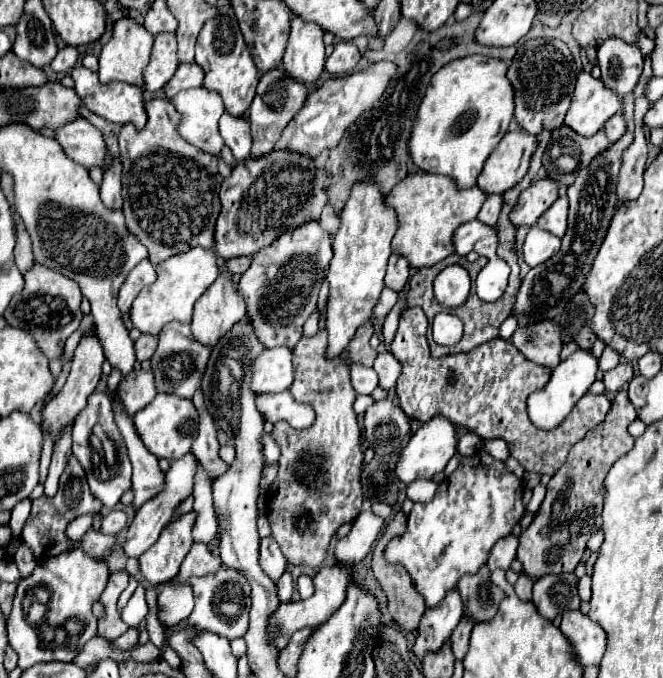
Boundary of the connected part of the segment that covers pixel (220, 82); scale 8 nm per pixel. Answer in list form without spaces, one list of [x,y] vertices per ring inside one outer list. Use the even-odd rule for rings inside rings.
[[[211,18],[209,22],[205,22],[205,26],[197,38],[195,62],[201,64],[205,70],[203,86],[221,94],[225,110],[229,114],[243,116],[245,110],[251,106],[251,100],[255,98],[259,70],[255,68],[255,62],[249,54],[249,48],[245,46],[243,34],[241,34],[235,18],[227,18],[227,20],[225,18]]]

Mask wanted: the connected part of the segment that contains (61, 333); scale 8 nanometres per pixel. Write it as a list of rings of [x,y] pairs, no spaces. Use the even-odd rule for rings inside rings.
[[[35,262],[25,274],[25,288],[21,290],[21,294],[15,294],[15,298],[11,298],[3,318],[7,320],[9,326],[13,328],[21,328],[25,332],[29,332],[37,344],[37,348],[51,360],[57,358],[63,352],[65,340],[79,328],[81,324],[81,290],[77,286],[77,282],[65,278],[63,274],[57,274],[55,270],[49,270],[47,266],[41,266],[39,262]]]

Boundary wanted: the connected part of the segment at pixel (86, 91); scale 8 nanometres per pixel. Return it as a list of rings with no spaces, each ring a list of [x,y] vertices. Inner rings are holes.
[[[75,66],[73,72],[71,72],[73,80],[75,80],[75,92],[77,96],[81,98],[83,106],[109,120],[109,122],[117,122],[117,124],[135,124],[139,130],[145,126],[147,122],[147,114],[145,114],[145,104],[143,104],[143,90],[137,88],[137,86],[129,86],[125,82],[109,82],[109,84],[101,84],[99,78],[97,78],[97,72],[91,72],[87,70],[85,66]]]

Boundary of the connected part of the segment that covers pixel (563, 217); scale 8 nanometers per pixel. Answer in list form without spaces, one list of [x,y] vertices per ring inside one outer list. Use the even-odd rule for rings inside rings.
[[[561,194],[557,198],[557,202],[537,220],[537,226],[541,230],[547,230],[559,238],[565,236],[565,230],[567,230],[567,196]]]

